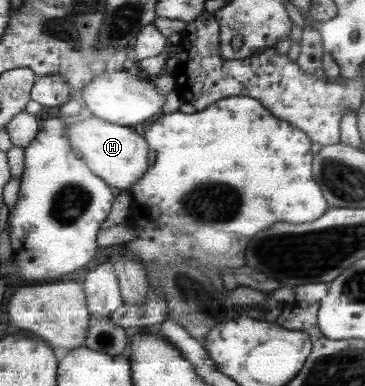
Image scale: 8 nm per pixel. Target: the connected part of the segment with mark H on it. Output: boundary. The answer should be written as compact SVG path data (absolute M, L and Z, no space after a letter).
M94 115L88 120L72 123L69 140L76 154L89 163L94 173L122 191L133 188L149 170L149 144L144 136L139 136L130 127L120 126Z

